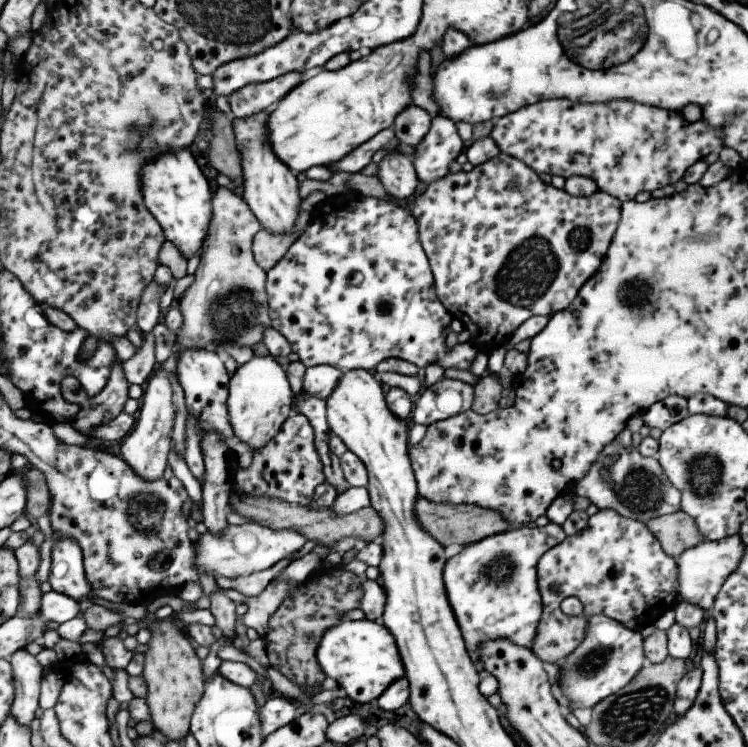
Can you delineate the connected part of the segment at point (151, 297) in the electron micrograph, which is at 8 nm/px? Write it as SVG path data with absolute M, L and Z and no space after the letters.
M154 280L144 287L137 308L136 319L136 329L141 334L149 333L158 324L161 309L159 305L160 297L166 289L164 285L158 284Z

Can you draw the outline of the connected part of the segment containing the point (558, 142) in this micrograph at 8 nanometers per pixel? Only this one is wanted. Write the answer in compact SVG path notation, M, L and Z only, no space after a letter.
M548 100L519 108L495 120L490 136L502 153L519 158L532 170L540 174L563 176L585 176L593 178L600 191L611 194L620 202L634 199L638 192L650 193L663 189L668 184L676 184L693 164L703 161L712 151L722 147L723 135L708 128L703 121L690 123L682 114L670 114L666 110L644 106L628 100L614 100L606 104L572 104L566 100Z

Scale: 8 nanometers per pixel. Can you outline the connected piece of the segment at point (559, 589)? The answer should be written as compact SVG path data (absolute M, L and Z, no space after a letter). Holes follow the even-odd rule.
M614 509L597 511L589 517L587 525L578 534L567 536L560 544L547 550L538 561L537 577L543 611L531 651L541 661L550 664L559 664L577 647L585 637L589 616L604 613L630 630L640 632L644 627L654 625L660 614L674 609L679 600L677 562L662 550L660 541L642 521L620 516ZM568 596L576 596L582 602L582 616L562 613L560 602Z

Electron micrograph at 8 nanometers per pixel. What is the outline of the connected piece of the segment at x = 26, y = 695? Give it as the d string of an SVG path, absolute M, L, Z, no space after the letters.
M23 649L12 654L10 664L15 678L15 699L10 715L13 715L22 726L30 727L39 707L41 680L45 667L38 663L35 656Z

